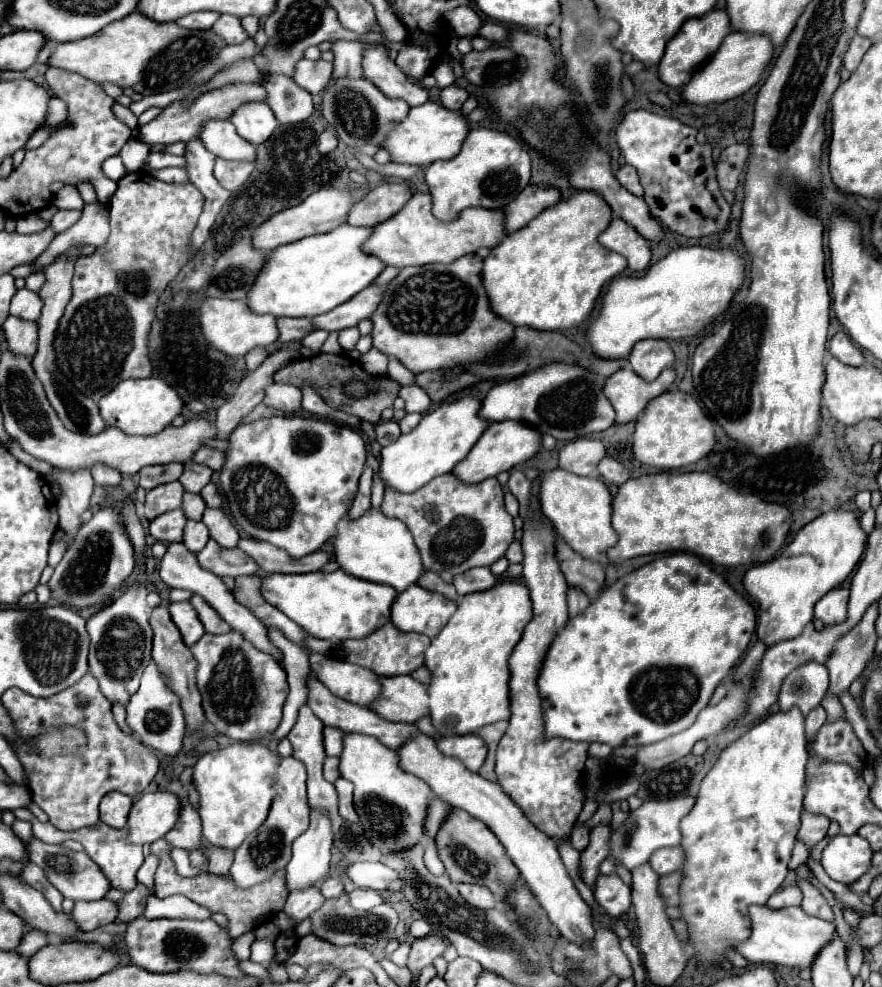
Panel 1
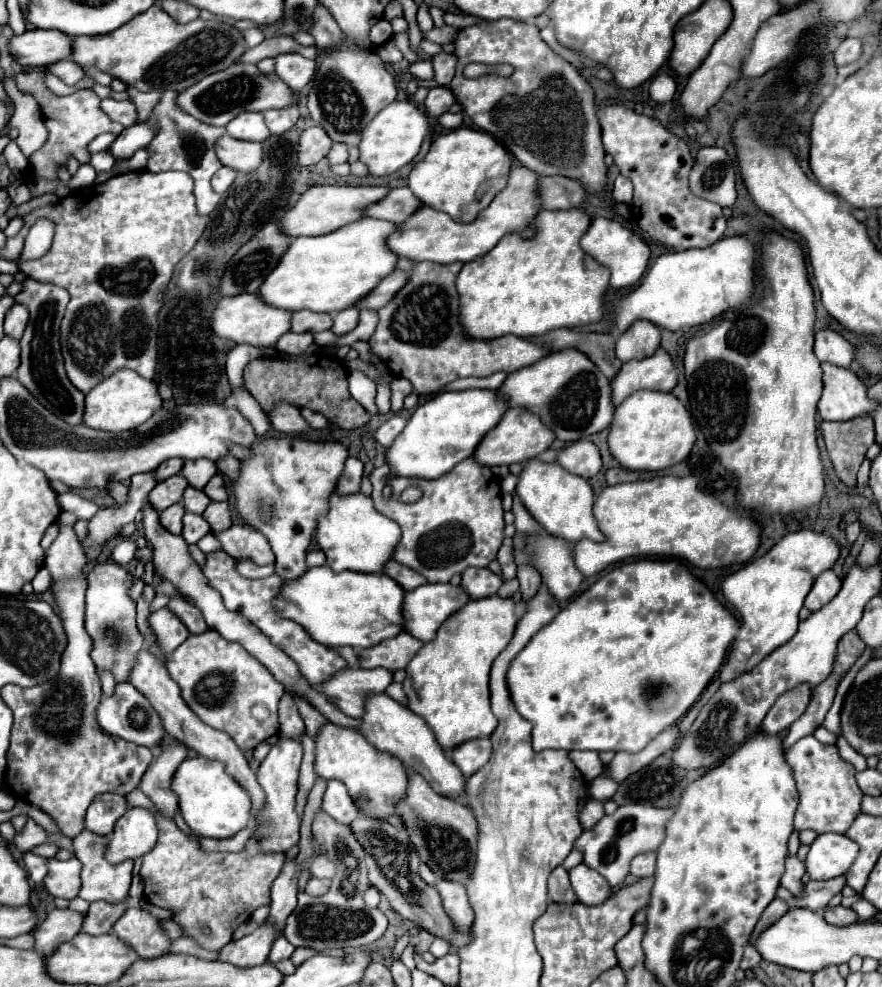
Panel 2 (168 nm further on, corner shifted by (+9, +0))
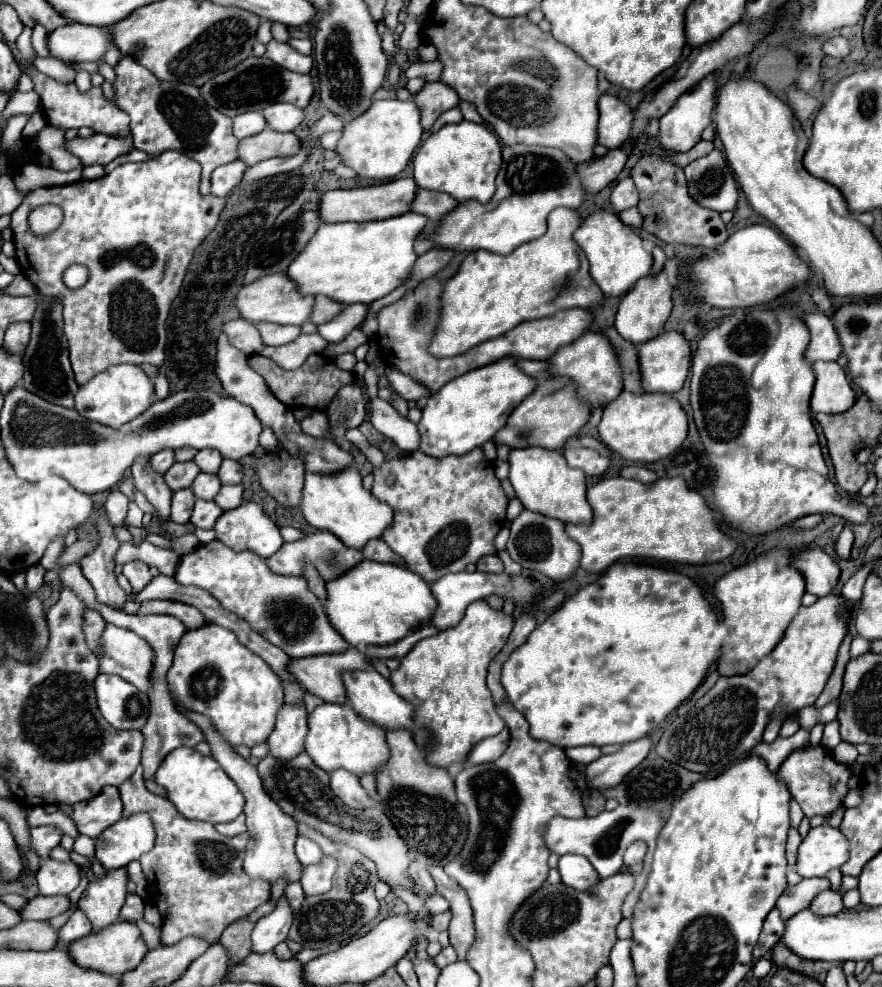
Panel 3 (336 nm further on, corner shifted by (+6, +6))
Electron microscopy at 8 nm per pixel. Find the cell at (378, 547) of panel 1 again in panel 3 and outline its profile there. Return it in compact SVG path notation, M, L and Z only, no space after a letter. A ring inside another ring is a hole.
M355 468L343 470L333 476L307 472L303 494L305 504L301 504L301 510L305 508L305 520L317 530L331 532L353 550L363 550L369 540L381 538L381 532L385 532L389 524L393 524L393 510L387 504L381 504L369 490L363 488L361 474Z

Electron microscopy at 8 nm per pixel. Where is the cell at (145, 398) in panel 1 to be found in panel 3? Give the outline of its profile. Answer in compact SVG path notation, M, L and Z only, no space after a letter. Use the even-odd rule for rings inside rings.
M117 364L97 374L95 378L89 380L89 384L79 388L75 396L75 410L87 420L93 420L93 422L99 422L111 428L119 428L121 424L145 412L153 404L153 394L155 394L153 384L147 378L147 374L141 370L141 366Z

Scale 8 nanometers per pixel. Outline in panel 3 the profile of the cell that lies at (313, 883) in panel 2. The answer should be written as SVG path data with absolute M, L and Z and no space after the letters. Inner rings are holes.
M325 856L321 860L321 864L303 868L301 884L303 884L305 894L311 896L311 894L325 894L325 892L329 892L333 876L335 876L335 870L337 870L337 862L333 858L329 858L329 856Z

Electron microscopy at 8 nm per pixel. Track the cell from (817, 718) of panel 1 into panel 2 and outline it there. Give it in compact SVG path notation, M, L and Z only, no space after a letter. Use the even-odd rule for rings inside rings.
M812 734L798 740L790 750L786 750L786 764L792 768L796 788L800 792L800 804L794 816L796 830L814 830L844 834L860 812L862 790L856 784L856 770L850 762L844 762L838 756L838 748L834 744L822 744Z

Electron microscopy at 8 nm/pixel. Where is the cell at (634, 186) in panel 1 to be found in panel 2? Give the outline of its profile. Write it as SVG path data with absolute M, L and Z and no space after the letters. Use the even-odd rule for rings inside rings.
M618 176L616 178L614 188L612 188L612 198L616 202L622 202L622 204L630 204L632 202L632 182L626 176Z

